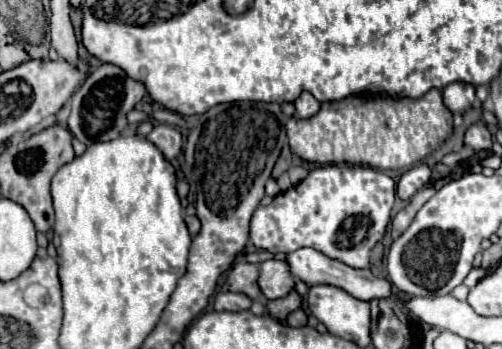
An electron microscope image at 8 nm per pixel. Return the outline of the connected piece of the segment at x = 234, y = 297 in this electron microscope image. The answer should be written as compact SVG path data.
M223 292L215 296L215 310L229 310L229 312L239 312L239 310L249 310L251 308L251 298L245 294L237 292Z

